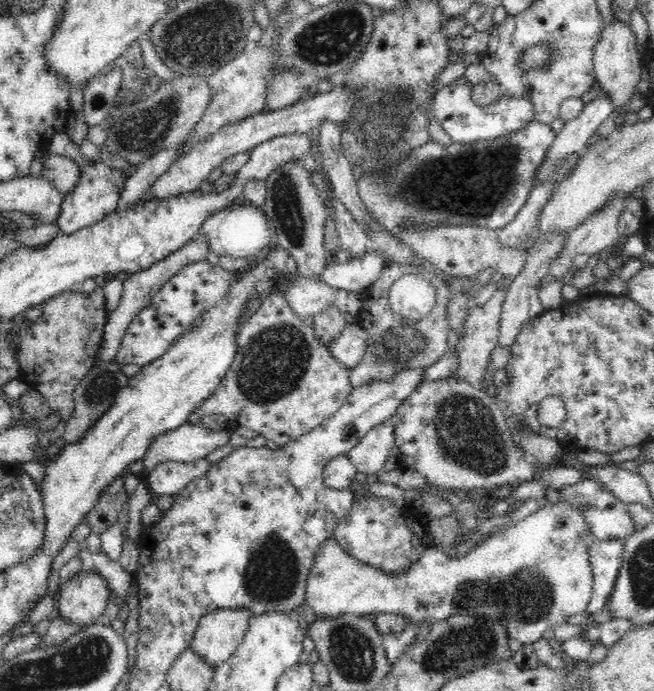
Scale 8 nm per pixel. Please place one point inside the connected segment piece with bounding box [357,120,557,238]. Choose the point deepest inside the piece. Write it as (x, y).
(485, 184)

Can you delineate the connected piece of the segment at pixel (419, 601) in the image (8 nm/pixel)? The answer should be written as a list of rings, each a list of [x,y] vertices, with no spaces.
[[[561,495],[559,501],[555,505],[550,505],[546,502],[542,505],[542,508],[538,508],[534,514],[526,516],[524,520],[520,520],[518,524],[514,524],[512,528],[504,530],[494,536],[490,536],[488,540],[478,544],[475,549],[472,549],[465,556],[459,556],[450,558],[448,557],[438,546],[430,545],[424,549],[424,552],[420,555],[420,558],[410,567],[404,574],[387,574],[386,572],[366,564],[364,561],[352,558],[334,538],[328,538],[322,548],[318,550],[316,558],[314,558],[314,566],[310,570],[310,577],[308,578],[307,591],[305,594],[305,602],[307,606],[314,609],[314,614],[317,618],[338,618],[342,614],[356,614],[361,616],[371,617],[375,613],[390,613],[400,614],[408,617],[410,621],[416,625],[416,633],[419,629],[419,624],[424,621],[439,621],[448,618],[449,616],[466,614],[470,616],[478,617],[493,617],[498,618],[504,622],[504,627],[508,629],[509,638],[515,638],[523,645],[534,644],[537,640],[540,640],[544,636],[544,632],[548,628],[555,628],[564,622],[574,621],[581,619],[584,615],[586,608],[591,599],[591,592],[594,584],[594,575],[592,575],[592,567],[588,560],[589,546],[593,538],[589,537],[588,525],[585,523],[584,517],[581,515],[581,510],[577,506],[572,506],[569,502],[565,502]]]

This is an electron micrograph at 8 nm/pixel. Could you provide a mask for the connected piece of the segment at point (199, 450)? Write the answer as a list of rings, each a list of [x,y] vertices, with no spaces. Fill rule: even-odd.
[[[187,422],[176,430],[156,436],[142,458],[143,468],[154,470],[160,462],[194,462],[225,446],[230,441],[230,430],[212,431]]]

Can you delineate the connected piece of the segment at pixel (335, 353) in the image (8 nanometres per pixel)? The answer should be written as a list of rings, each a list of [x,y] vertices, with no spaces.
[[[354,323],[342,330],[342,334],[336,340],[332,340],[327,350],[338,363],[351,370],[362,362],[366,348],[368,348],[366,331]]]

